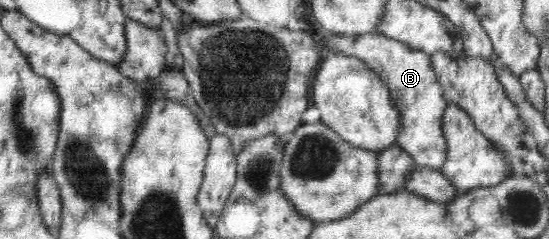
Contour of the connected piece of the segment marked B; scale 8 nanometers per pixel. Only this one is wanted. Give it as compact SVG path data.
M378 32L356 36L329 34L322 37L322 39L324 41L330 39L328 43L322 44L328 46L335 54L356 56L364 60L378 74L380 80L390 88L392 102L400 110L400 133L398 133L394 145L406 150L412 156L414 163L420 167L437 169L442 167L444 161L446 161L446 138L444 138L442 131L442 115L444 115L447 103L444 92L442 92L442 86L438 84L438 80L434 79L436 74L434 74L434 68L432 68L432 62L430 62L431 55L422 50L414 50L410 46L406 46L406 44Z

